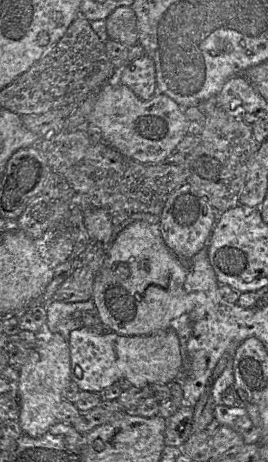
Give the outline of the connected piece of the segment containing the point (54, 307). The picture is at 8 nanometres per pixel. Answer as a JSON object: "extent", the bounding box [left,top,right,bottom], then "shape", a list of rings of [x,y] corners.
{"extent":[45,299,95,341],"shape":[[[52,299],[47,307],[45,328],[52,333],[61,334],[69,341],[70,333],[83,327],[83,311],[92,311],[95,305],[92,299],[81,302],[62,302]]]}

